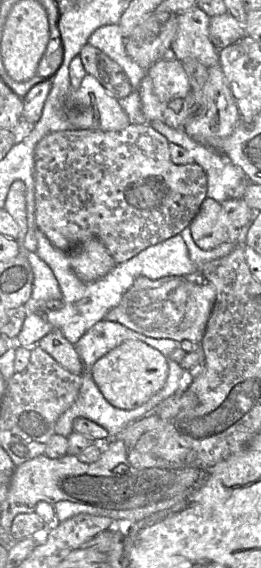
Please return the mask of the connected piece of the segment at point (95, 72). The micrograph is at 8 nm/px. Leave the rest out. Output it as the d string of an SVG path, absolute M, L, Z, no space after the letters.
M86 44L79 57L87 74L94 76L113 97L122 99L136 91L122 67L100 49Z

